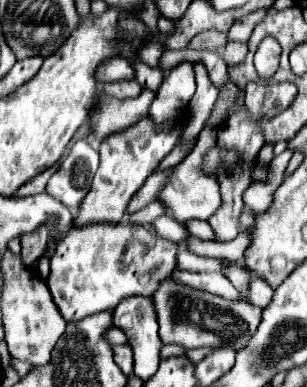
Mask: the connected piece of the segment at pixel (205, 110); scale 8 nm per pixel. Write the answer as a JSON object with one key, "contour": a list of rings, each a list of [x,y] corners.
{"contour":[[[194,64],[194,72],[196,72],[196,94],[190,100],[190,120],[182,128],[178,146],[184,146],[198,138],[198,134],[204,130],[204,126],[212,114],[212,106],[216,104],[216,98],[218,98],[218,90],[216,90],[216,86],[212,86],[206,66]]]}

